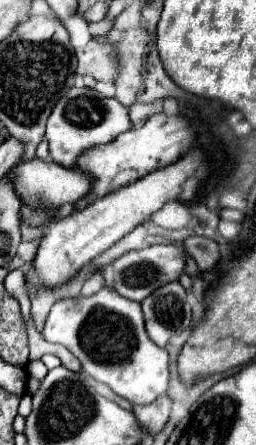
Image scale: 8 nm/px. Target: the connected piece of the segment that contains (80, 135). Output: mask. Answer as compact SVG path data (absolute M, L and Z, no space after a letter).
M71 88L53 108L49 120L47 120L47 140L49 140L49 154L51 158L65 166L73 168L77 164L77 158L95 146L111 144L121 132L131 130L131 118L127 106L123 106L115 98L107 98L99 94L93 88Z

